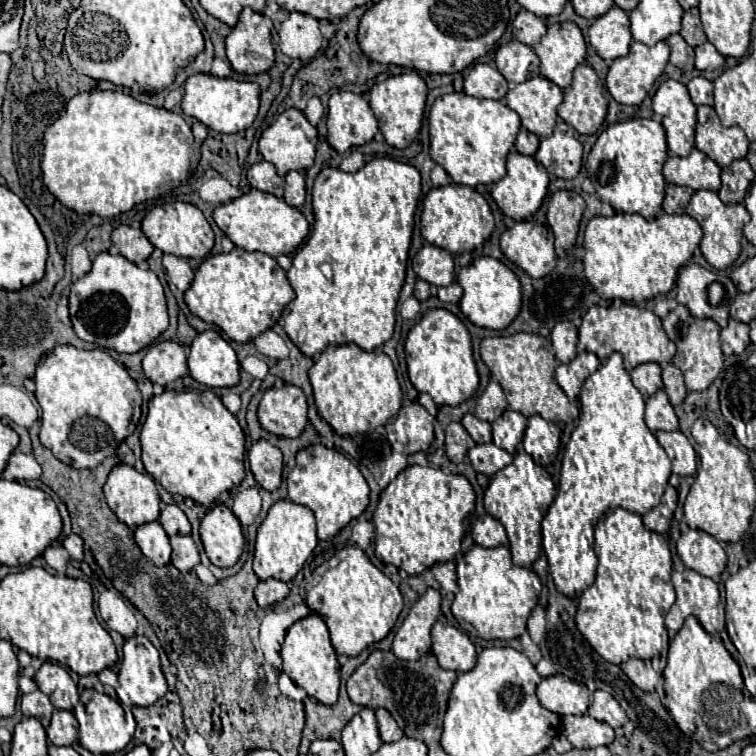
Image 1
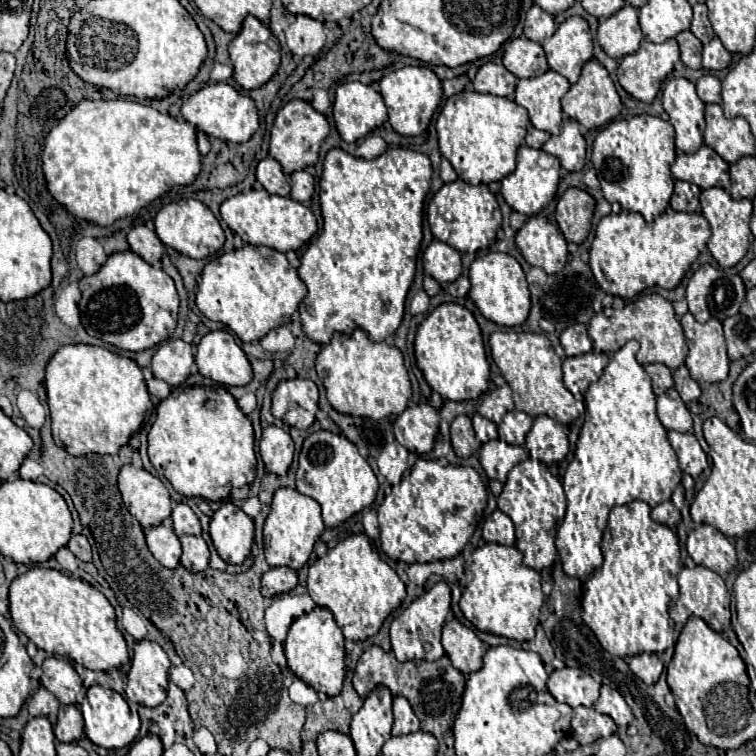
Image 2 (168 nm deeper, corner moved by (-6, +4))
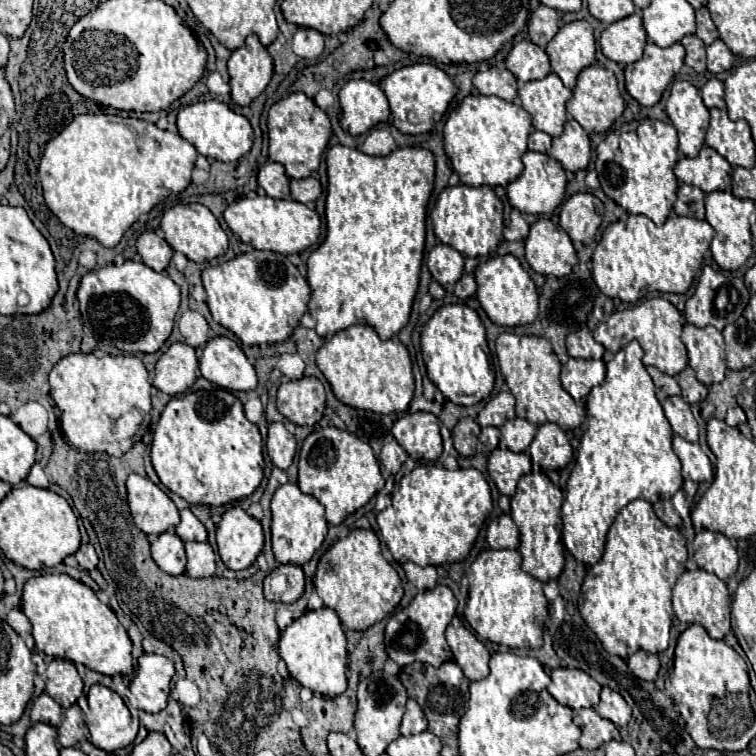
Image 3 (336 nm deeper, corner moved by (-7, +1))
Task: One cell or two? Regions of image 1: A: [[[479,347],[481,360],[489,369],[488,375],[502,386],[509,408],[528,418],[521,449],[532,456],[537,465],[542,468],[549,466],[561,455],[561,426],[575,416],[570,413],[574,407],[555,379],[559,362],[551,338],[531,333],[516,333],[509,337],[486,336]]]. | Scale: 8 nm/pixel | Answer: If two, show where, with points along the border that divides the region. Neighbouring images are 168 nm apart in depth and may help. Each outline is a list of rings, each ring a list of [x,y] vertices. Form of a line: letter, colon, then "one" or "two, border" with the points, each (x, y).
A: two, border (528, 418), (532, 414), (539, 414), (560, 426)

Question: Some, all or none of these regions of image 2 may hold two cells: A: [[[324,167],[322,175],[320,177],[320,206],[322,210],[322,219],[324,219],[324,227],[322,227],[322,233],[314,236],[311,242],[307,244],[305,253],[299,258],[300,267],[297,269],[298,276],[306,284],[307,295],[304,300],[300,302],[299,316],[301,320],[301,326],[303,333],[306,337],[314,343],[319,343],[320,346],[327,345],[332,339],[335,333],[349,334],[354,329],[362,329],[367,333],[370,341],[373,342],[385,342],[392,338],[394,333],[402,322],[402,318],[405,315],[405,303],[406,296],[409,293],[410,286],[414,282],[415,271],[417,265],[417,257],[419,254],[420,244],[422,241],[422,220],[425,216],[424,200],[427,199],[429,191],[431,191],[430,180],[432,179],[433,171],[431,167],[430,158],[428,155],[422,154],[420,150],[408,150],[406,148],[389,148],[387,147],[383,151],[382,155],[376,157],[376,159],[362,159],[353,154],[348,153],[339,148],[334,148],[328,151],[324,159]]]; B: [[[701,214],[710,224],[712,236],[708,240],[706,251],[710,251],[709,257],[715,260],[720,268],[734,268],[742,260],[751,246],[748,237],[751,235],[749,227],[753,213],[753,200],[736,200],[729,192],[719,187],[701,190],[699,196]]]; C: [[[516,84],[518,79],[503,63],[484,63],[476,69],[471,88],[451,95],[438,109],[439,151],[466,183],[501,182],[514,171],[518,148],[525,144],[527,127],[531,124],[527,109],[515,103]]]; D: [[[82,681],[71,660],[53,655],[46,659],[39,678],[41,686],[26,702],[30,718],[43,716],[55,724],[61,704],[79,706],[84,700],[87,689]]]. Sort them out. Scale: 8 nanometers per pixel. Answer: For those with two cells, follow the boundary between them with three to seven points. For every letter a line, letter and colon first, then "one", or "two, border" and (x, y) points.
A: one
B: one
C: two, border (471, 88), (478, 92), (506, 96), (513, 99)
D: two, border (41, 686), (45, 686), (61, 703)

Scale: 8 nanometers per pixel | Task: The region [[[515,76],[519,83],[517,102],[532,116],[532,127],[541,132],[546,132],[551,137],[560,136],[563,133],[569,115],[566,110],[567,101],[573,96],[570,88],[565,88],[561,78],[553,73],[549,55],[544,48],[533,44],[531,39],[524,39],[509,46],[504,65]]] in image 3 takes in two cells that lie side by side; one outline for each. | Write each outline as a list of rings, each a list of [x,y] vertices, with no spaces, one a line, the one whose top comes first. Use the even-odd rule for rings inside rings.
[[[529,38],[509,46],[503,66],[515,76],[519,85],[541,80],[552,72],[549,55],[546,54],[544,48],[533,44]]]
[[[552,71],[541,80],[519,85],[517,102],[531,114],[534,129],[557,137],[568,122],[566,104],[572,96],[572,89],[565,88],[561,78]]]

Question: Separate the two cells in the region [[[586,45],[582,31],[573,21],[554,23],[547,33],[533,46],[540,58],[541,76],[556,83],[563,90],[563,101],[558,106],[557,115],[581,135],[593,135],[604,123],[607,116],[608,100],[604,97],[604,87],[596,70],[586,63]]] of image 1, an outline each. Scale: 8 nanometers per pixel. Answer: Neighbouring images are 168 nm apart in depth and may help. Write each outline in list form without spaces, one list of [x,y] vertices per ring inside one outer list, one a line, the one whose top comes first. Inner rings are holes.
[[[573,21],[554,23],[547,33],[533,46],[540,58],[541,76],[565,90],[573,81],[577,65],[586,63],[586,45],[582,31]]]
[[[587,63],[577,65],[573,71],[572,85],[563,90],[563,101],[557,115],[581,135],[593,135],[607,116],[608,100],[604,97],[601,80]]]

